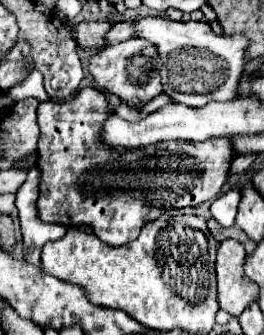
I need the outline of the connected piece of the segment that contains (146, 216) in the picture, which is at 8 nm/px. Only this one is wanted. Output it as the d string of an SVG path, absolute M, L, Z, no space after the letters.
M83 87L71 101L65 103L41 103L37 115L41 127L37 149L37 167L41 171L37 199L39 219L65 227L91 225L101 241L115 247L135 241L139 237L141 227L149 221L159 219L159 215L167 209L181 209L215 199L221 193L221 187L229 175L229 165L235 157L233 143L229 143L229 137L217 137L203 143L163 141L141 149L103 149L99 147L97 135L103 127L103 121L109 117L109 103L107 97L93 87Z

